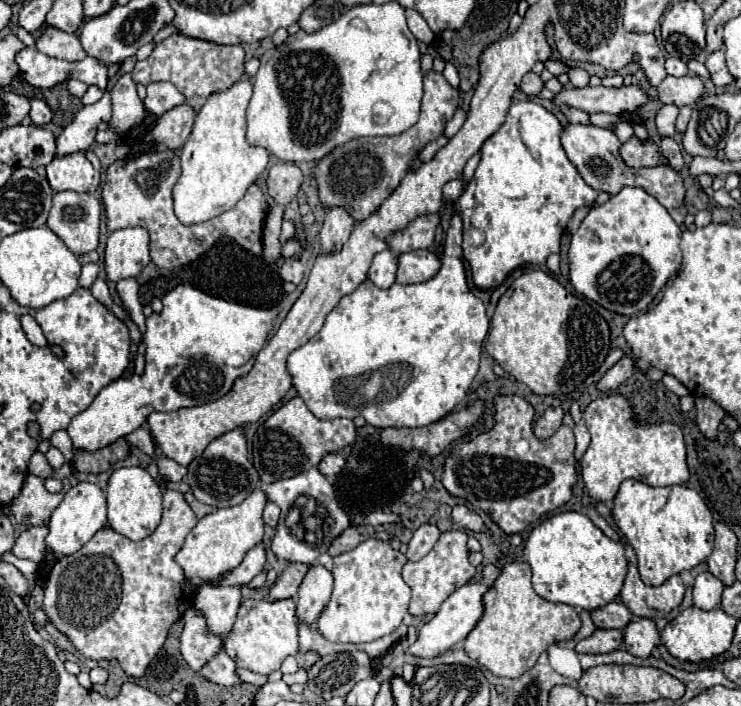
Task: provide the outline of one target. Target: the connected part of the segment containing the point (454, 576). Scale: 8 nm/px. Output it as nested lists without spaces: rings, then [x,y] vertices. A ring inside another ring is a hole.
[[[462,530],[444,532],[434,548],[418,562],[414,562],[410,568],[402,570],[404,582],[412,588],[412,600],[410,600],[410,614],[412,616],[426,616],[436,614],[442,606],[442,602],[460,586],[474,578],[476,568],[468,560],[468,548],[466,548],[468,534]]]

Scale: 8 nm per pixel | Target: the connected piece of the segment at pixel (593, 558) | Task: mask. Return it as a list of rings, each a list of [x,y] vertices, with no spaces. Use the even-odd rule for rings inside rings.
[[[580,512],[556,514],[534,528],[526,538],[524,558],[532,568],[532,584],[538,596],[548,602],[580,606],[588,612],[614,602],[628,572],[624,544],[604,536]]]

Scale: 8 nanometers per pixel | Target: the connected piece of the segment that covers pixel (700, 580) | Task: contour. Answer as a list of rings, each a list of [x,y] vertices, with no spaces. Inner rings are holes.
[[[702,572],[694,582],[694,606],[700,610],[720,608],[722,590],[724,584],[718,578],[714,578],[710,572]]]

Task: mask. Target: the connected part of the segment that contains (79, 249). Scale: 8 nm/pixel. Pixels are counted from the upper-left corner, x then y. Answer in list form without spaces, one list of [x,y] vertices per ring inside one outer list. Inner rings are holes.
[[[56,192],[48,216],[48,228],[78,256],[98,248],[98,224],[102,204],[92,194]]]

